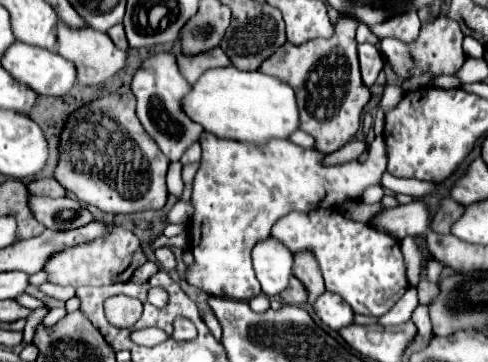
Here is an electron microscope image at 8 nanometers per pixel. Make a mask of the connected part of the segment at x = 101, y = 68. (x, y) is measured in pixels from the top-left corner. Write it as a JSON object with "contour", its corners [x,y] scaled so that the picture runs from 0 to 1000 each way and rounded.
{"contour":[[[121,61],[121,133],[117,133],[117,144],[154,177],[158,227],[170,238],[203,238],[203,232],[219,227],[244,193],[252,193],[256,171],[260,171],[260,144],[244,138],[219,94],[191,83],[191,77],[145,83],[129,61]]]}

